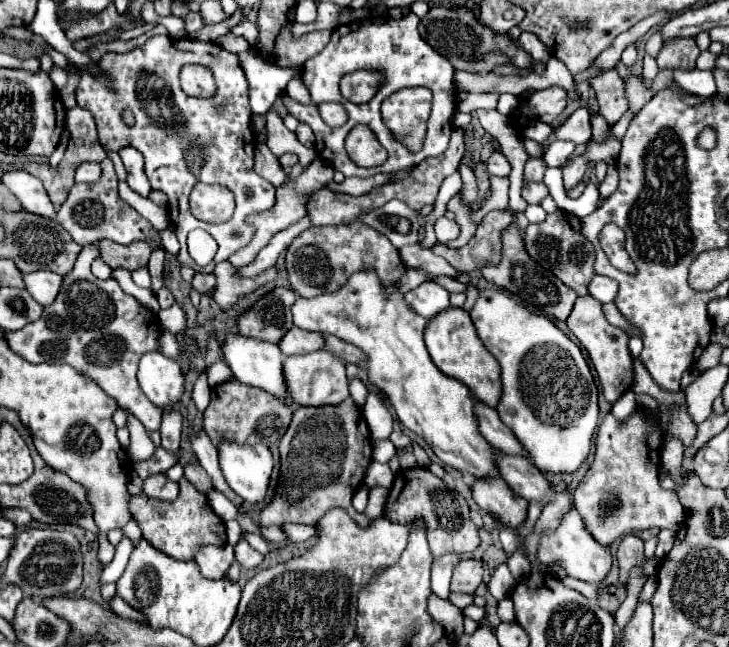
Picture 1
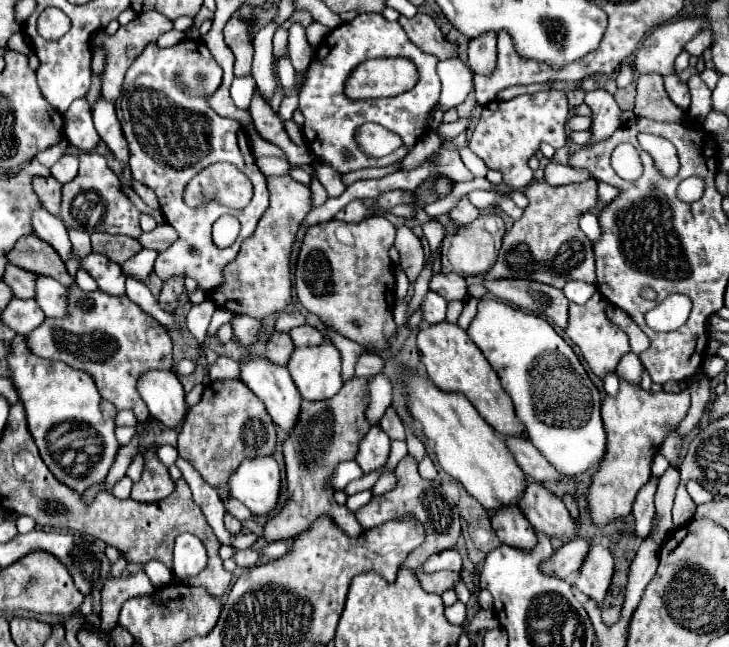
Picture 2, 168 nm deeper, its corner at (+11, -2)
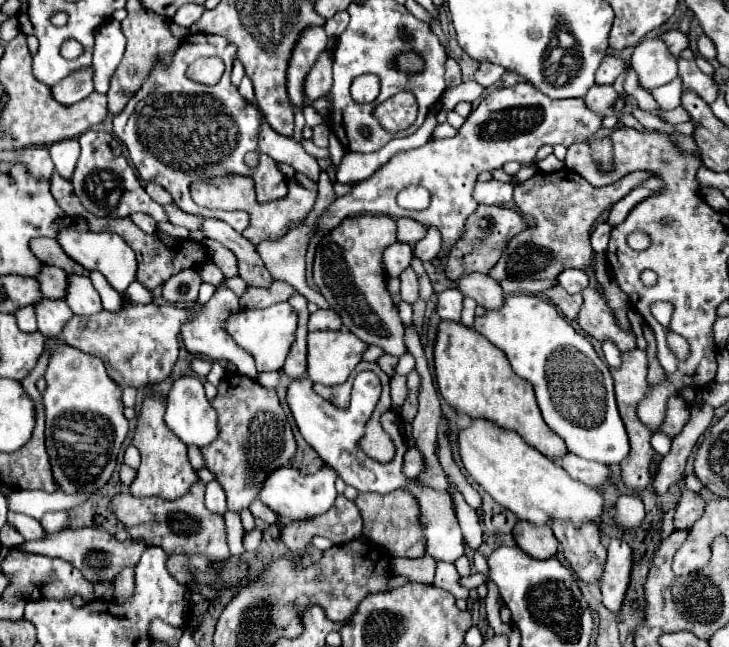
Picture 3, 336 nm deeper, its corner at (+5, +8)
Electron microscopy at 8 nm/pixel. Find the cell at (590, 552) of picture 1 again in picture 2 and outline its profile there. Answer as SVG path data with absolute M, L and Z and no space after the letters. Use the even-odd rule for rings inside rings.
M592 543L574 585L584 587L584 593L600 605L608 591L612 573L614 573L614 561L610 551L604 549L602 545Z

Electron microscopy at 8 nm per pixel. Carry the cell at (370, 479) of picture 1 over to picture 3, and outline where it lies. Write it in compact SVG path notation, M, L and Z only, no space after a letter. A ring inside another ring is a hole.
M324 465L324 469L320 469L314 475L302 475L294 467L282 467L270 473L270 477L266 479L266 485L262 487L260 493L260 501L268 505L272 511L276 511L280 517L284 517L286 521L306 521L326 513L334 505L336 495L332 495L332 489L336 477L338 475L330 469L330 465Z

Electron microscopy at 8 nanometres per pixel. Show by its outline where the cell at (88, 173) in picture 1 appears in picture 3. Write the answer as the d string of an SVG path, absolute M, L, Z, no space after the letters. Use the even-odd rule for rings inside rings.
M68 139L68 141L58 141L54 145L48 147L50 157L56 165L58 175L62 175L64 179L70 179L78 161L78 153L80 153L80 145L76 139Z

